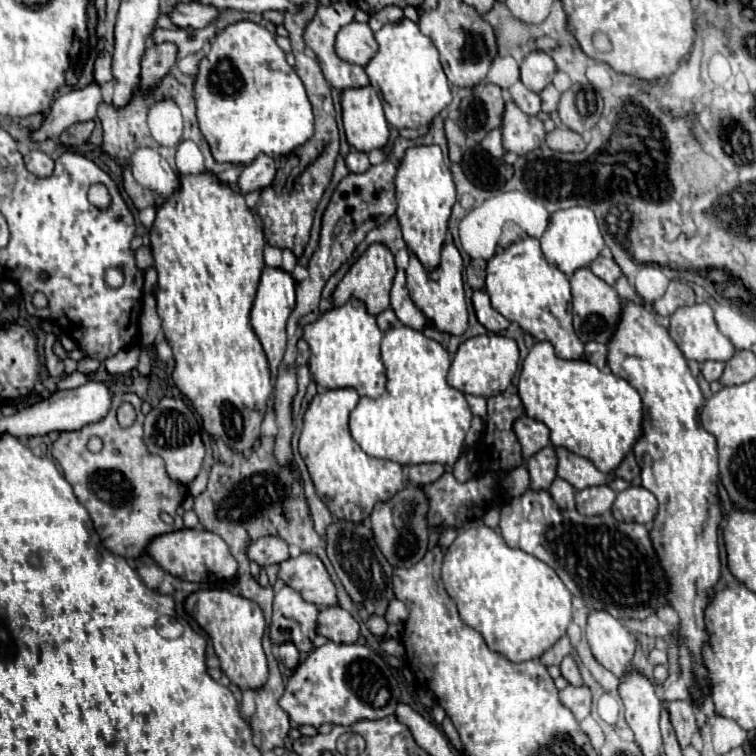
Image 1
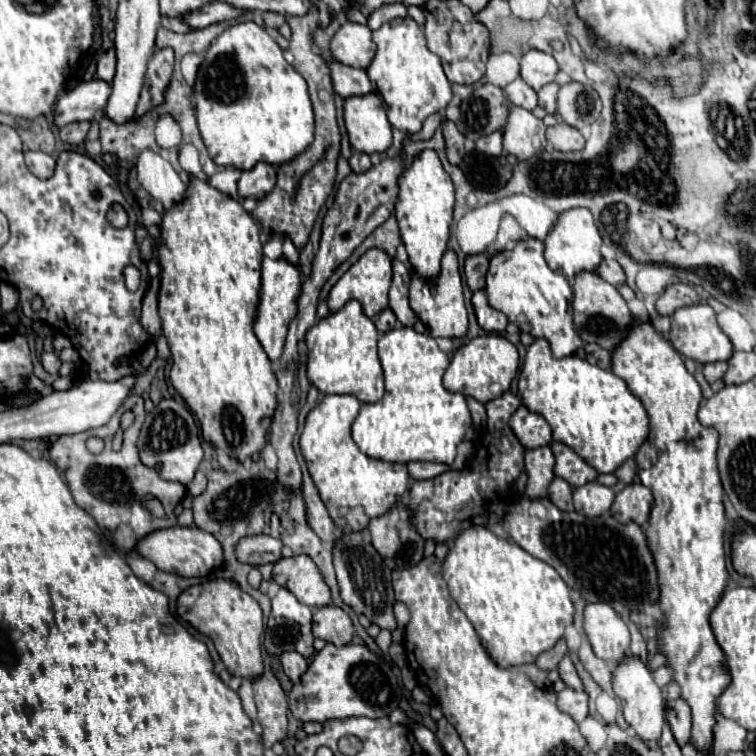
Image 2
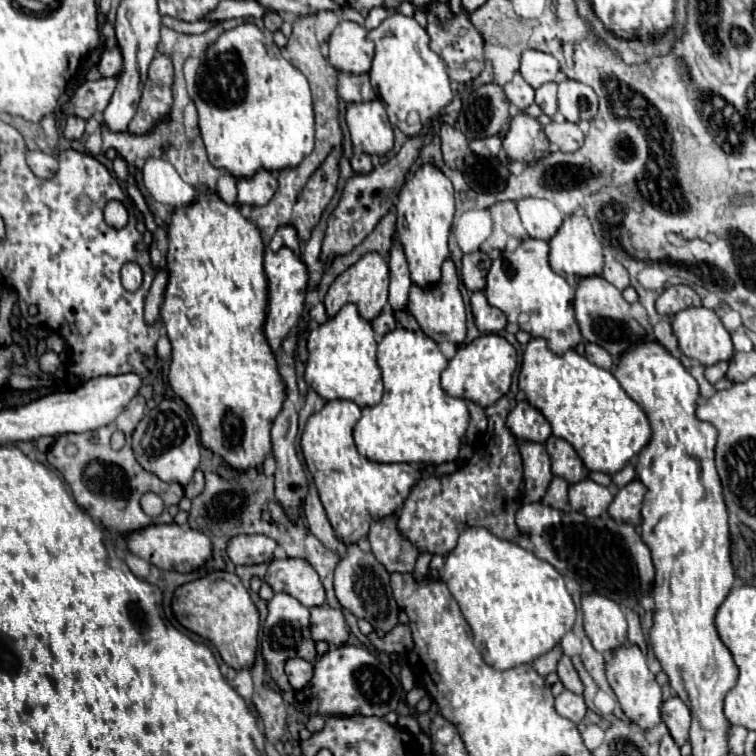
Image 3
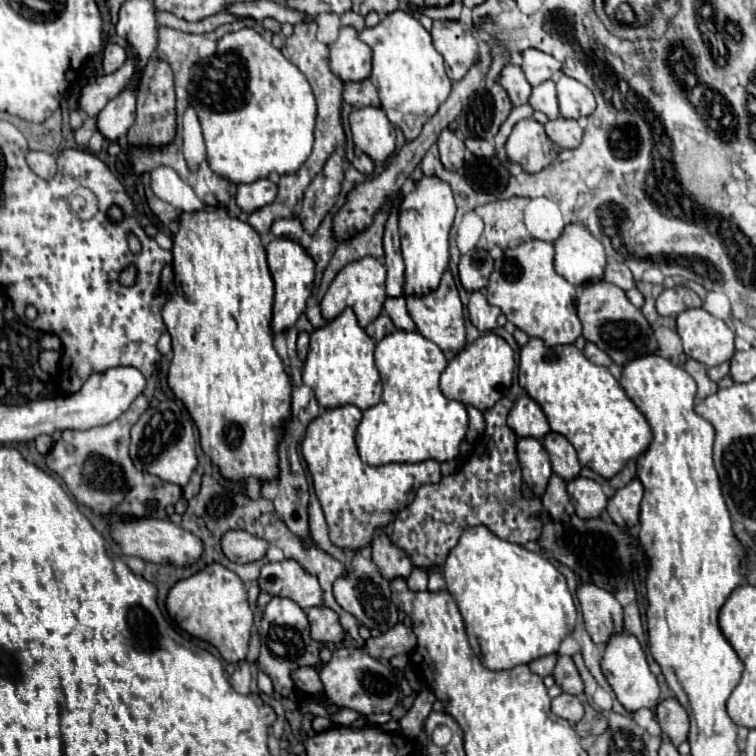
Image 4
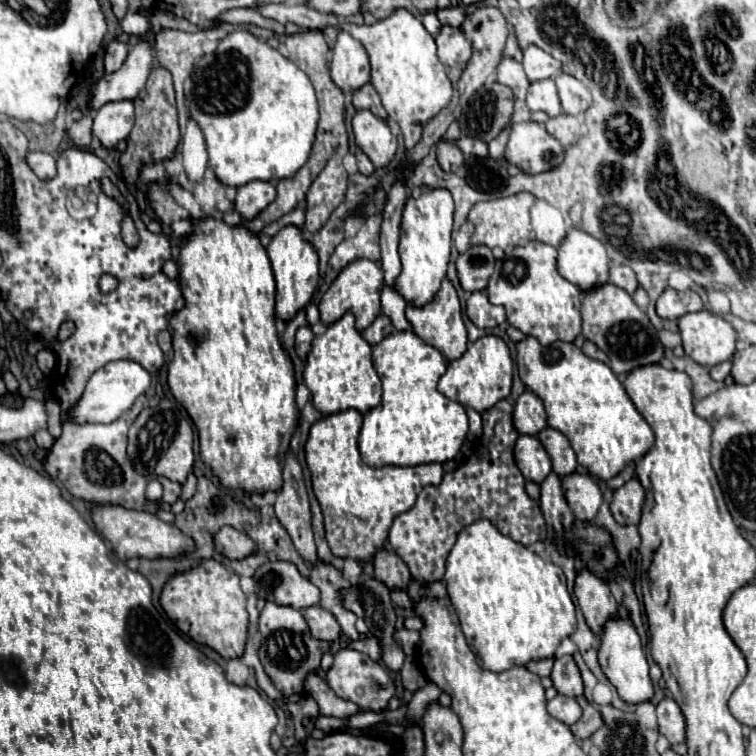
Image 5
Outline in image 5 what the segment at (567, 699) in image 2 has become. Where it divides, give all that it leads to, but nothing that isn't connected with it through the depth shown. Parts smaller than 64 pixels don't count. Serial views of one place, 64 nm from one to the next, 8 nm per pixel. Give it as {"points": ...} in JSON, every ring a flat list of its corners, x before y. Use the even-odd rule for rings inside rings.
{"points":[[558,694,554,700,548,702,548,712,550,712,554,718,562,720,564,724,568,724,568,726,574,724,574,722,578,722,580,716,582,716,582,708,580,708,580,704,576,702,576,698,562,696,562,694]]}

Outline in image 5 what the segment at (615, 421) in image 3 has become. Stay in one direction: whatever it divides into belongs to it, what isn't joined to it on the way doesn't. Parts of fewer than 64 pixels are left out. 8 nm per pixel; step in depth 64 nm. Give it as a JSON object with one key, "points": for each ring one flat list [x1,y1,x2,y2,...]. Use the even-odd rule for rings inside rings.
{"points":[[528,336,516,344,516,364,520,380,544,402,548,426,570,440,578,464,592,476,610,480,628,462,642,458,654,446,652,428,640,416,610,366,584,356,574,344,556,342,544,348,534,336]]}

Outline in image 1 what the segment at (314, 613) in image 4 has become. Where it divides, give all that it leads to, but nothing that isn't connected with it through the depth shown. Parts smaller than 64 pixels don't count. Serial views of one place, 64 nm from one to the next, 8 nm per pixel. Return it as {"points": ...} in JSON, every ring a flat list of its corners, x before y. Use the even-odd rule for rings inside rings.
{"points":[[328,606,328,608,320,608,316,632,332,642,354,644,360,636,360,626,350,612,342,610,340,606]]}

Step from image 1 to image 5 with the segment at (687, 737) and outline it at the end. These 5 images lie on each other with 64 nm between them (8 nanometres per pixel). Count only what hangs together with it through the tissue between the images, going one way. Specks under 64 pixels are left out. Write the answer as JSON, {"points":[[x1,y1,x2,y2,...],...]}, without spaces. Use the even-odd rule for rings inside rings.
{"points":[[664,698,658,704,658,728,660,734,664,734,672,746,686,740,684,714,680,712,680,706,672,698]]}

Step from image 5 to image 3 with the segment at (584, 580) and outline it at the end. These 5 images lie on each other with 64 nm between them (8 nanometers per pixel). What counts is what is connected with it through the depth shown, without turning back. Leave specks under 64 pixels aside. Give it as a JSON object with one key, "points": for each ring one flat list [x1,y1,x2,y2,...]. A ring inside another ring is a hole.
{"points":[[588,594,582,596,582,612,586,636,600,654,608,656,612,648,620,648,620,644,626,644,628,626,616,602,600,594]]}

